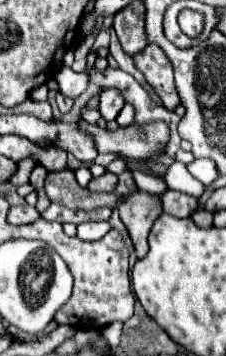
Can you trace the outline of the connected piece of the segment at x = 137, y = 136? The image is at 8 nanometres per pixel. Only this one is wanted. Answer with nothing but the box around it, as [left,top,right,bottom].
[79,120,169,158]

